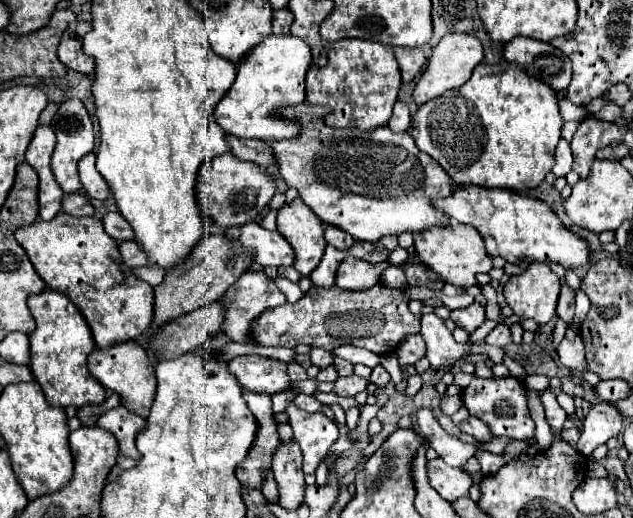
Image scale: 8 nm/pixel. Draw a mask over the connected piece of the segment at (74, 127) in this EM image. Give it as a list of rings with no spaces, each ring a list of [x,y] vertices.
[[[77,98],[73,100],[67,100],[59,106],[57,114],[53,116],[53,122],[51,122],[51,128],[57,136],[57,146],[55,146],[55,152],[53,152],[53,158],[51,158],[51,170],[59,182],[59,186],[65,190],[65,192],[79,192],[81,190],[81,180],[77,176],[77,162],[93,152],[95,148],[95,132],[93,132],[93,122],[85,110],[85,104]]]

